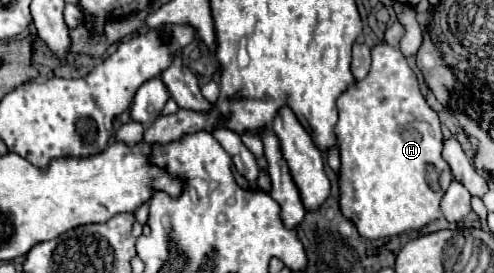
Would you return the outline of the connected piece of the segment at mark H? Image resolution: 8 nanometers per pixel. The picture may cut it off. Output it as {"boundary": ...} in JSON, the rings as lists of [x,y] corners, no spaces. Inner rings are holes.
{"boundary":[[[397,21],[391,23],[385,31],[385,43],[375,45],[371,51],[373,65],[371,65],[369,75],[357,81],[353,87],[349,87],[337,99],[339,121],[335,125],[335,135],[337,135],[339,151],[341,151],[341,177],[339,177],[341,211],[347,219],[351,219],[357,225],[359,235],[365,239],[393,237],[393,235],[399,235],[411,229],[421,229],[429,225],[431,221],[439,219],[441,217],[439,201],[445,195],[449,183],[453,181],[451,169],[441,155],[443,135],[441,135],[439,117],[425,103],[425,97],[419,91],[417,77],[413,69],[407,65],[403,53],[399,51],[401,37],[403,37],[403,27]],[[397,57],[399,57],[399,67],[405,67],[403,79],[395,75]],[[377,83],[385,83],[385,91],[379,93]]]}

